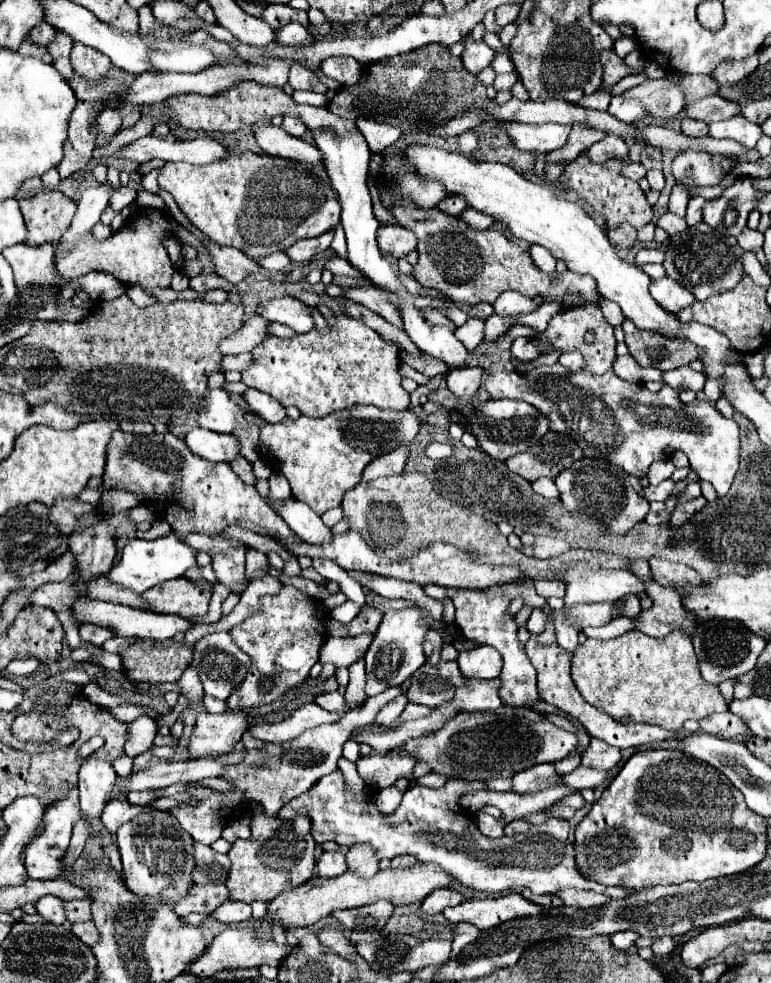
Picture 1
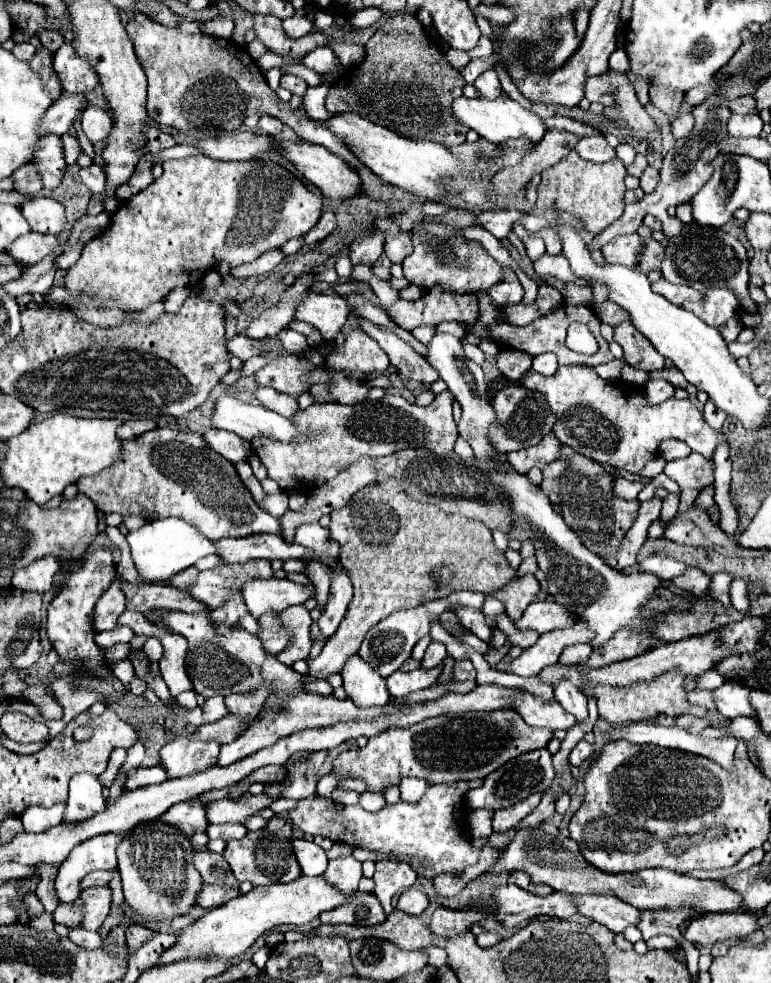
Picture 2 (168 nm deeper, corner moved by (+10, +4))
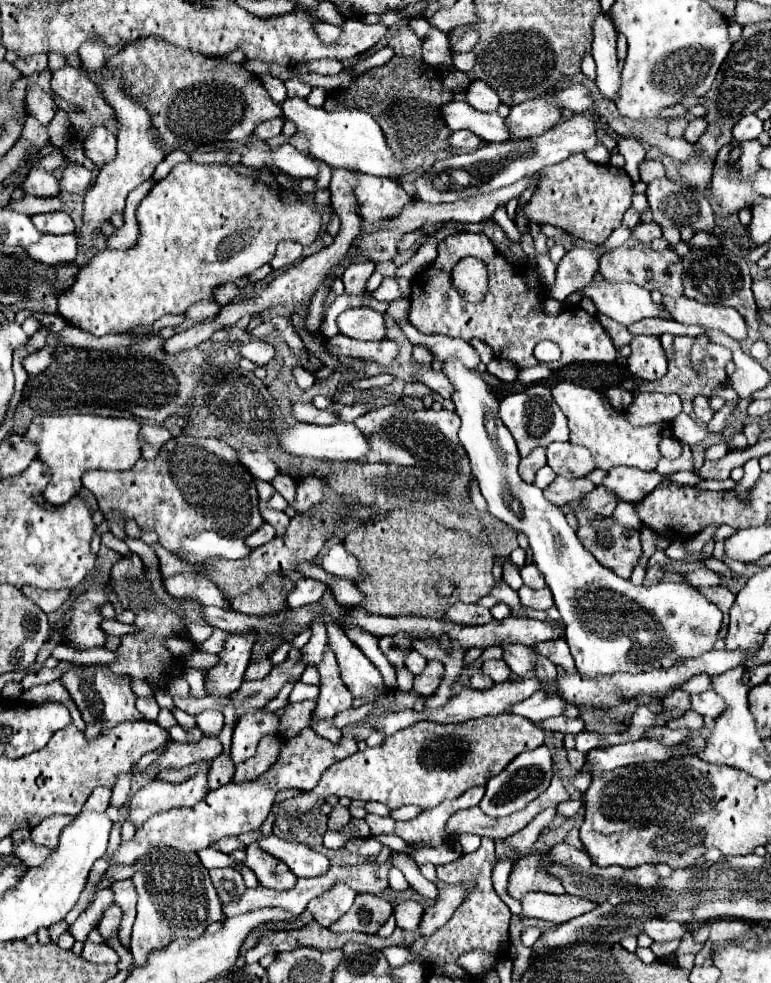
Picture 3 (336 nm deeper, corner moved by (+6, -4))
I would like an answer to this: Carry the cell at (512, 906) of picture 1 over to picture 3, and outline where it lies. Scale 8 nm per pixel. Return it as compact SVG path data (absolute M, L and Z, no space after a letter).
M528 892L522 900L522 916L524 918L542 918L554 924L562 924L576 916L590 912L596 902L572 896L572 894L544 894L544 892Z

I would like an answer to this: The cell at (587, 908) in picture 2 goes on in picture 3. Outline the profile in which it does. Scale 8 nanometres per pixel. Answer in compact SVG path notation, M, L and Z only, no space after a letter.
M648 920L644 926L644 932L654 942L670 942L670 940L682 940L688 930L680 922L666 922L666 920Z

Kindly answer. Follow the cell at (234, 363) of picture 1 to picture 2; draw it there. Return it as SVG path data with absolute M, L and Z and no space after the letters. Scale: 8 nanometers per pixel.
M236 334L230 342L228 342L228 352L236 358L240 358L242 362L250 360L252 356L258 356L258 352L262 352L262 342L258 340L250 340L242 334Z

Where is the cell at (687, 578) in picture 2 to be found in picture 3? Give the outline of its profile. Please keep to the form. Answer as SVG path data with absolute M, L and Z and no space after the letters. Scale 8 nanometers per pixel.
M718 586L718 588L698 588L712 604L716 604L722 614L724 614L724 620L722 620L722 628L728 626L728 612L736 600L736 596L726 588L726 586Z

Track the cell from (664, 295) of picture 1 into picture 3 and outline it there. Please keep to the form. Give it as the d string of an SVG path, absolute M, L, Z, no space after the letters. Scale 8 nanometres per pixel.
M664 296L664 304L666 304L670 316L680 324L686 324L686 326L698 324L698 326L714 328L714 330L728 334L736 342L742 342L748 336L746 322L734 308L702 304L702 302L690 300L686 296L680 296L678 300L670 300Z

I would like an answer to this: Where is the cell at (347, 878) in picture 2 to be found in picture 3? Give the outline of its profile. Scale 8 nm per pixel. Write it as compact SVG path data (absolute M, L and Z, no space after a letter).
M336 884L330 892L324 892L322 896L310 900L308 910L312 912L312 916L318 924L330 926L346 910L350 910L354 898L356 898L356 892L352 888L346 888L346 884Z

